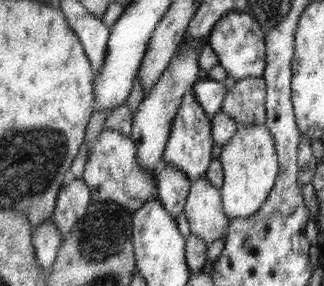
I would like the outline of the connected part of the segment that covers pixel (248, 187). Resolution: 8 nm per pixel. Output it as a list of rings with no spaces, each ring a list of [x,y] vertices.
[[[240,125],[232,141],[224,145],[220,155],[224,167],[225,180],[220,187],[225,213],[230,220],[251,217],[260,211],[268,200],[278,177],[281,174],[279,153],[276,150],[276,138],[268,125]]]

